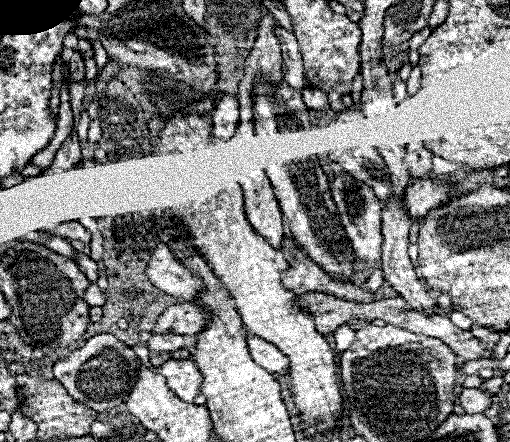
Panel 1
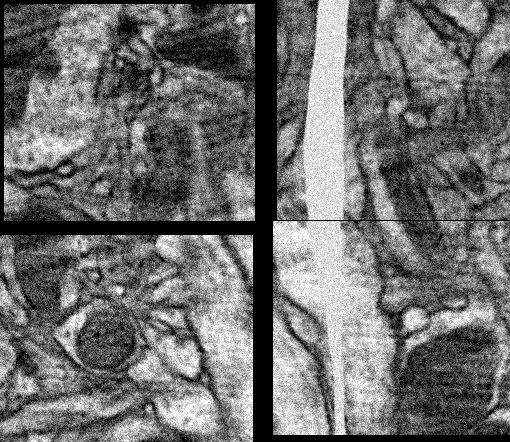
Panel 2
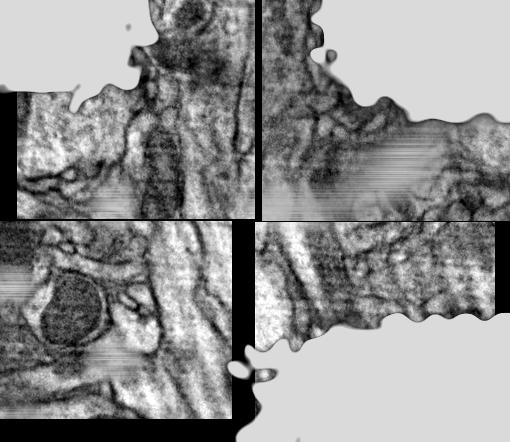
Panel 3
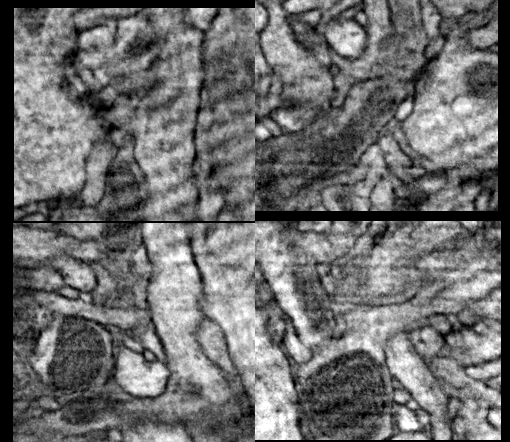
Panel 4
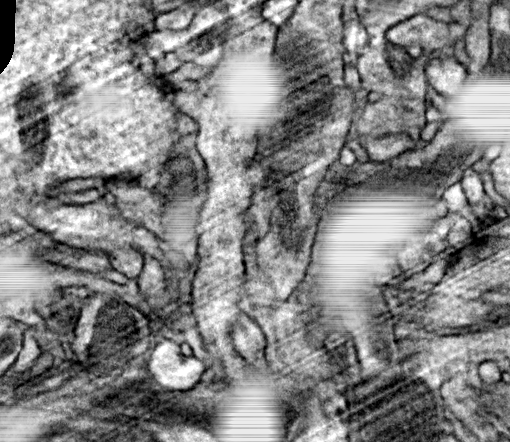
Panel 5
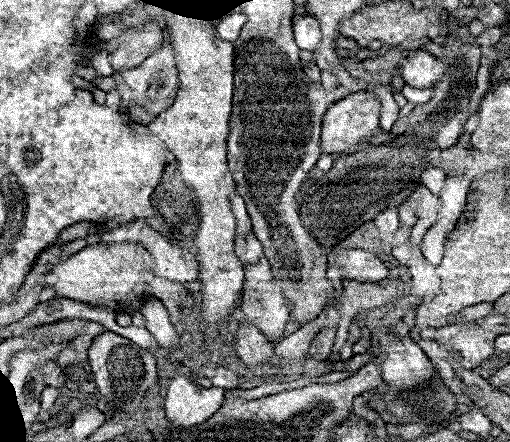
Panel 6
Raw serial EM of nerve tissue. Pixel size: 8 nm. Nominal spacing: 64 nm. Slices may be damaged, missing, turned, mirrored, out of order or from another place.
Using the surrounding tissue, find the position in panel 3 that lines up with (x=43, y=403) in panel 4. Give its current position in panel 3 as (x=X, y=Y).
(x=36, y=355)

